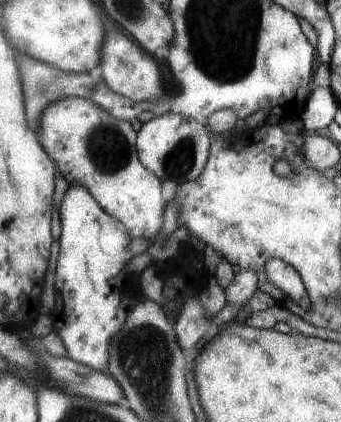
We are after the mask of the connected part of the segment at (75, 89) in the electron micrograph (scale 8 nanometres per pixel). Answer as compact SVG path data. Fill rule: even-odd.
M20 54L18 57L21 75L23 77L23 90L25 91L26 109L29 124L39 131L39 123L42 112L51 106L53 101L65 97L90 98L98 83L88 75L80 72L65 72L53 65L40 61L28 54Z

